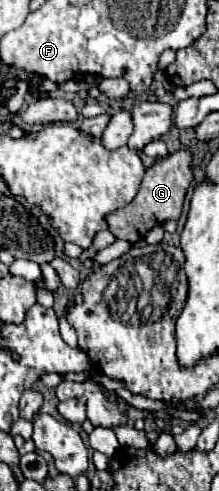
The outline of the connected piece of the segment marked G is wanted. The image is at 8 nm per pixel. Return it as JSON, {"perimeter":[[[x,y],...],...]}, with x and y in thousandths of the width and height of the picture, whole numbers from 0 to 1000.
{"perimeter":[[[808,305],[790,314],[763,314],[753,322],[717,326],[689,342],[662,346],[626,399],[553,428],[516,428],[516,436],[498,436],[489,444],[498,468],[534,485],[562,485],[616,497],[699,460],[744,456],[753,448],[817,448],[836,411],[845,411],[845,395],[872,375],[881,375],[881,314],[863,305]]]}

